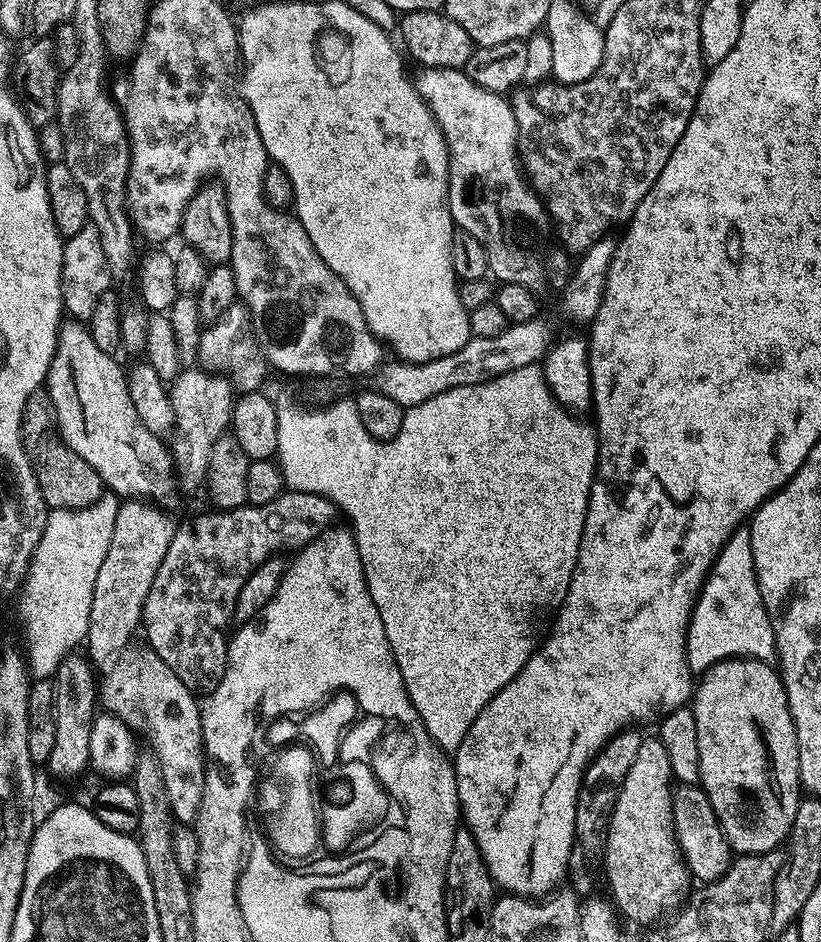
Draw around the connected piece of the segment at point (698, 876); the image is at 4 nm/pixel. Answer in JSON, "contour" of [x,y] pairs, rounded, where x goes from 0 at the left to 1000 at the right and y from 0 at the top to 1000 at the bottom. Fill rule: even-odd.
{"contour":[[[828,832],[819,843],[819,867],[823,893],[828,895],[828,904],[833,908],[842,933],[854,934],[851,937],[861,941],[886,928],[892,920],[894,906],[887,899],[887,891],[882,889],[879,877],[870,864],[870,856],[865,856],[865,847],[860,847],[856,837]]]}

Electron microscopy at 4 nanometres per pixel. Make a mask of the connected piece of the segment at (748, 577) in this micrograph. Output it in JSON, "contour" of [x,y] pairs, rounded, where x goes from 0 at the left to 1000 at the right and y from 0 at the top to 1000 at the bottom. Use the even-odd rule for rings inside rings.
{"contour":[[[903,558],[882,576],[853,626],[850,640],[843,646],[843,657],[838,660],[838,708],[844,714],[856,715],[873,701],[915,699],[939,702],[945,696],[945,674],[921,617],[915,566],[915,559]]]}

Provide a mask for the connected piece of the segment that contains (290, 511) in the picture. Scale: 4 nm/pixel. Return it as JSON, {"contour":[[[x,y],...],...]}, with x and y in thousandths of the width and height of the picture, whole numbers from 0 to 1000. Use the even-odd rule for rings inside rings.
{"contour":[[[347,520],[342,522],[339,529],[334,529],[334,533],[324,533],[324,537],[309,537],[302,535],[296,539],[284,539],[281,541],[257,541],[258,544],[248,544],[245,548],[234,548],[223,557],[216,559],[213,567],[207,575],[207,584],[202,584],[202,592],[197,592],[197,601],[192,601],[192,609],[188,614],[188,622],[183,622],[183,631],[175,640],[175,653],[173,655],[173,675],[178,678],[179,687],[192,694],[192,699],[197,699],[197,703],[202,703],[202,707],[207,707],[207,711],[212,711],[212,715],[217,715],[217,720],[222,724],[222,728],[230,730],[236,737],[252,737],[259,735],[266,728],[266,724],[270,724],[270,715],[278,706],[278,682],[279,676],[273,675],[272,667],[280,662],[283,658],[283,649],[287,646],[287,636],[290,635],[290,626],[295,626],[295,621],[300,618],[300,614],[305,614],[305,609],[314,601],[319,601],[319,597],[324,597],[330,590],[337,589],[342,584],[340,582],[364,583],[367,580],[376,577],[389,565],[395,564],[406,555],[404,550],[412,546],[412,540],[404,532],[389,527],[387,524],[378,524],[376,522],[357,522]]]}

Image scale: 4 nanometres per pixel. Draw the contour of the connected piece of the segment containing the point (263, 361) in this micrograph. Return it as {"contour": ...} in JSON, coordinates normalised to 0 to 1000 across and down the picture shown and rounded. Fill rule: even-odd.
{"contour":[[[283,323],[280,329],[270,333],[270,338],[247,349],[241,386],[245,392],[259,397],[272,397],[289,413],[297,416],[314,416],[323,411],[322,402],[329,396],[329,387],[307,354],[307,339],[296,323]]]}

